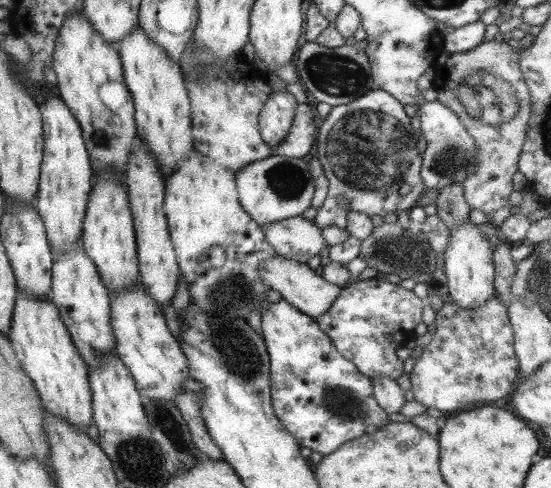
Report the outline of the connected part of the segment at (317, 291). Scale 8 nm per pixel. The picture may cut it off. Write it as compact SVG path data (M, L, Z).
M272 257L264 262L261 262L259 273L261 277L264 279L264 282L267 282L270 285L272 290L278 290L281 294L281 298L284 299L286 302L289 302L292 306L295 306L300 312L306 313L308 316L311 316L313 319L317 316L322 316L322 314L326 314L328 309L333 305L333 302L337 299L337 296L340 294L342 288L361 280L371 279L372 277L380 275L380 272L375 268L366 268L360 276L351 277L351 280L345 286L336 286L334 284L330 284L326 282L324 278L320 275L316 274L316 271L310 269L307 264L302 264L301 262L296 262L295 260L290 260L289 258L282 258L282 257Z

